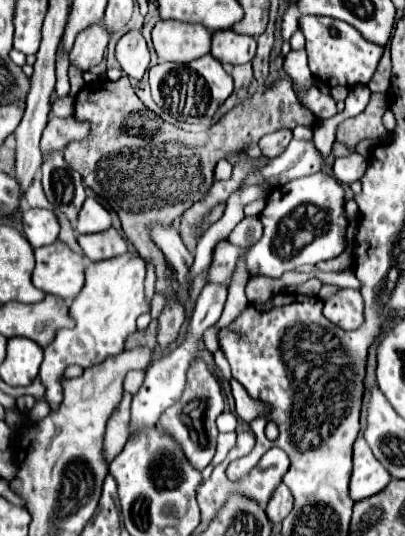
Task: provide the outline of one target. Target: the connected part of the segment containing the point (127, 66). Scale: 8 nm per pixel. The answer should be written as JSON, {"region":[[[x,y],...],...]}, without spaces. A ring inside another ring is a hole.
{"region":[[[128,30],[116,44],[116,60],[126,76],[140,80],[150,64],[150,50],[142,30]]]}

